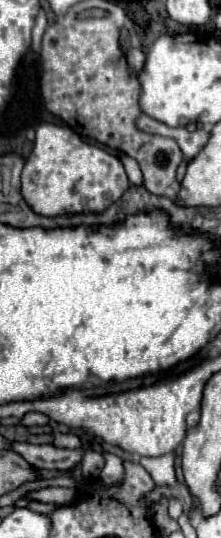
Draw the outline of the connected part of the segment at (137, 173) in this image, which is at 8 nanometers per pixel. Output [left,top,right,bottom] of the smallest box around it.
[119,154,143,184]

